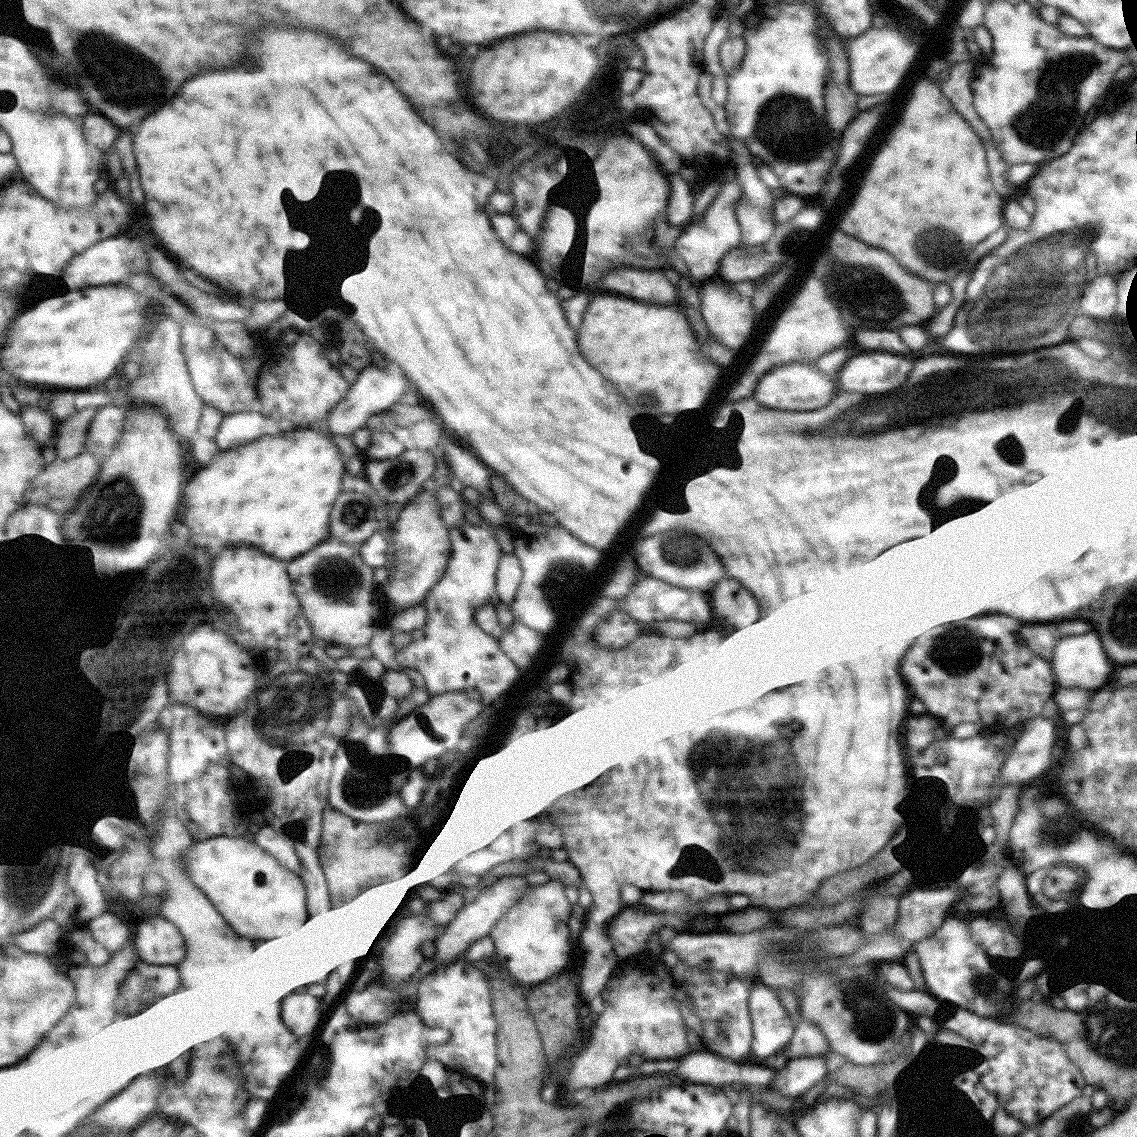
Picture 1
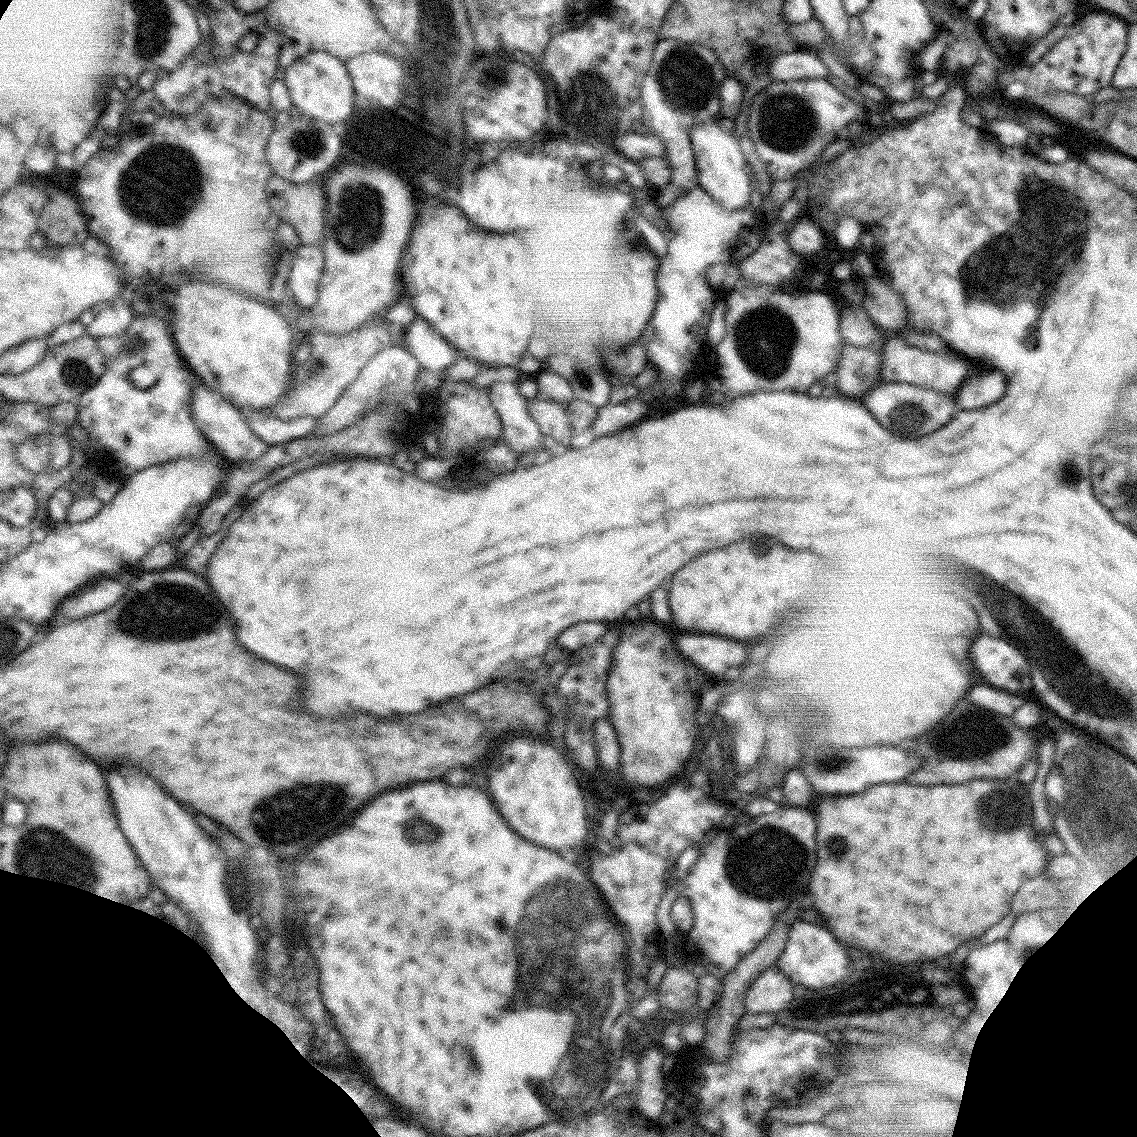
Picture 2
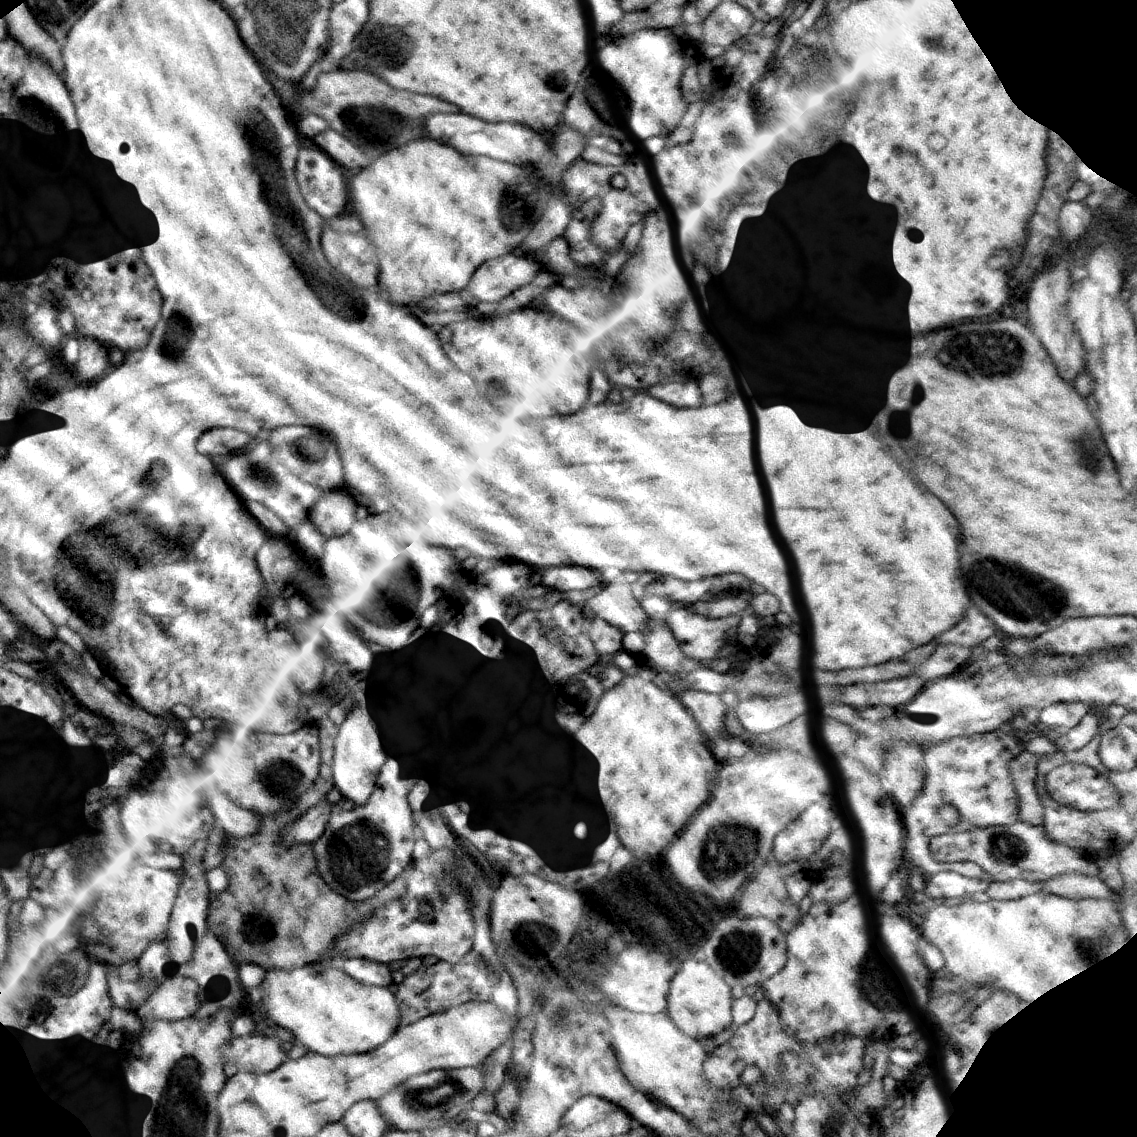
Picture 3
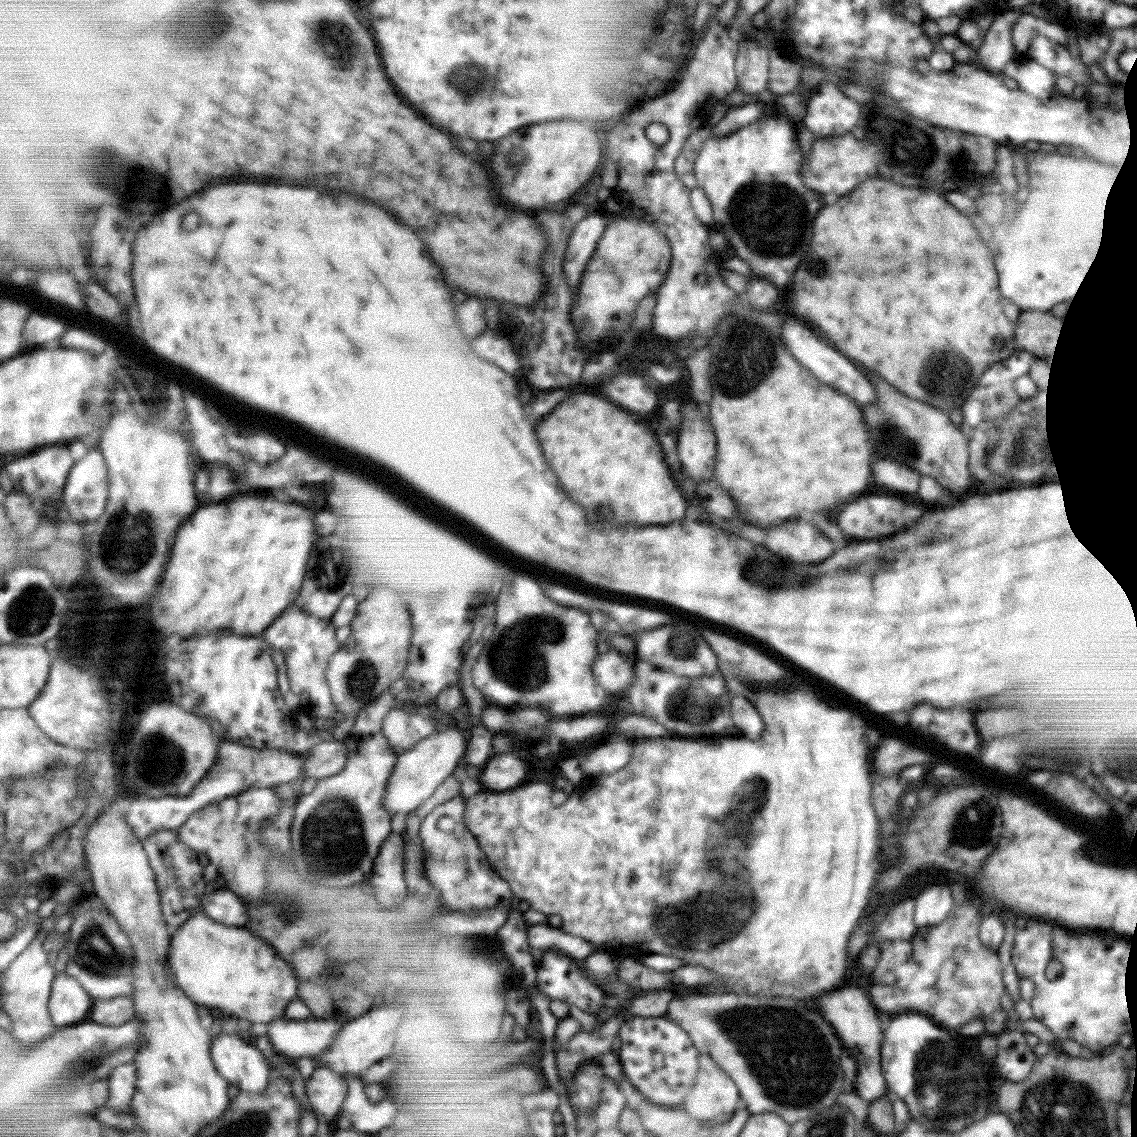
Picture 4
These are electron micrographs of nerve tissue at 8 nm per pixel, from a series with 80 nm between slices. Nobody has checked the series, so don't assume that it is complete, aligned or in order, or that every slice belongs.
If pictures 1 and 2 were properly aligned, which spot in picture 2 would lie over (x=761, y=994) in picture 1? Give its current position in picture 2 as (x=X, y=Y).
(x=1120, y=84)

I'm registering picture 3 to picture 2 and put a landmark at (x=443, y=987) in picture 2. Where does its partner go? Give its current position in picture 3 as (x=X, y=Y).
(x=928, y=135)

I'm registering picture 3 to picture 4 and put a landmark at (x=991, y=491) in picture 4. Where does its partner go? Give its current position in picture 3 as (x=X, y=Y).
(x=267, y=77)

